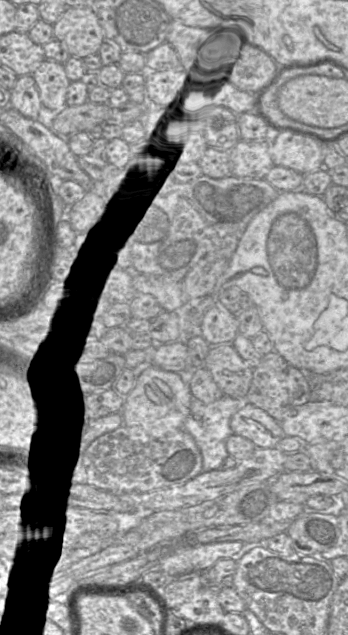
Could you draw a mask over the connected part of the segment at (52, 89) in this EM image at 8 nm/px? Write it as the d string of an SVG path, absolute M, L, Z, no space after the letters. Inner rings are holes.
M44 60L32 74L43 108L60 111L66 106L66 94L70 80L66 76L64 64Z

